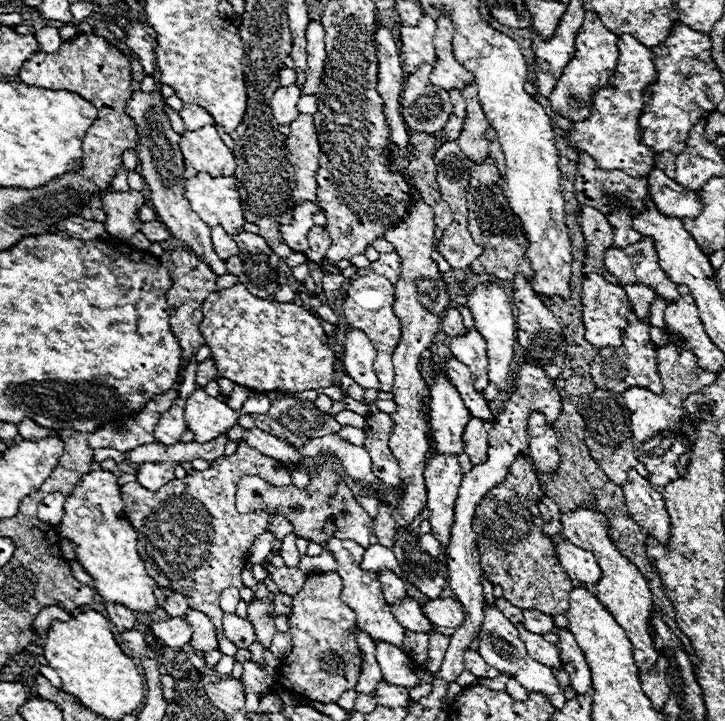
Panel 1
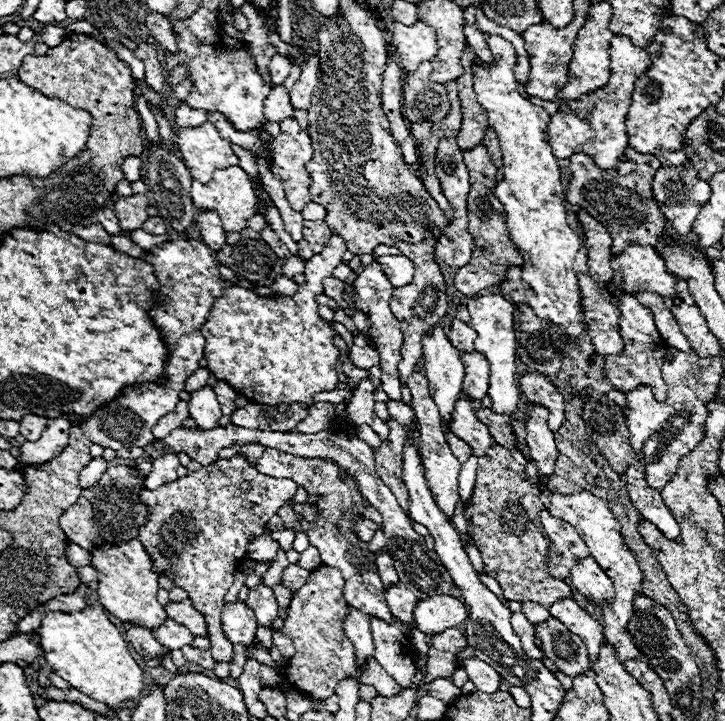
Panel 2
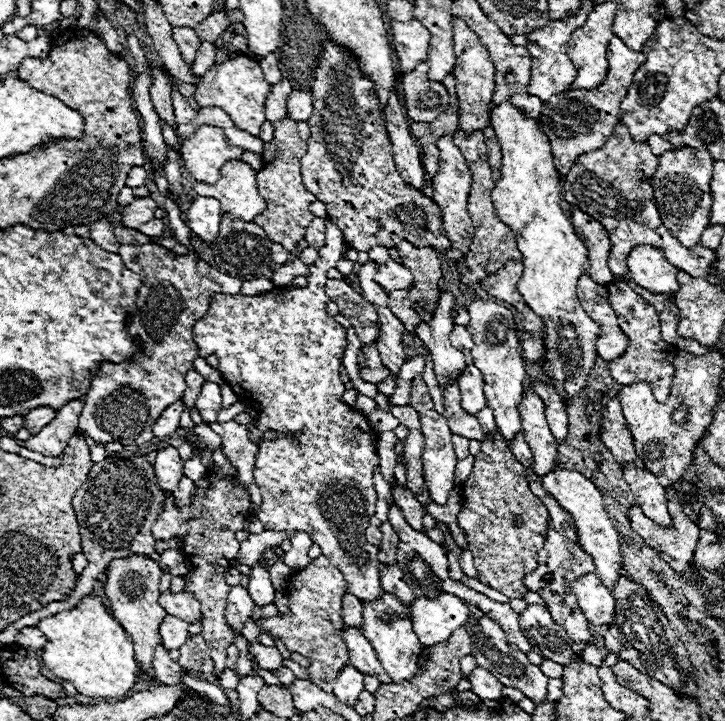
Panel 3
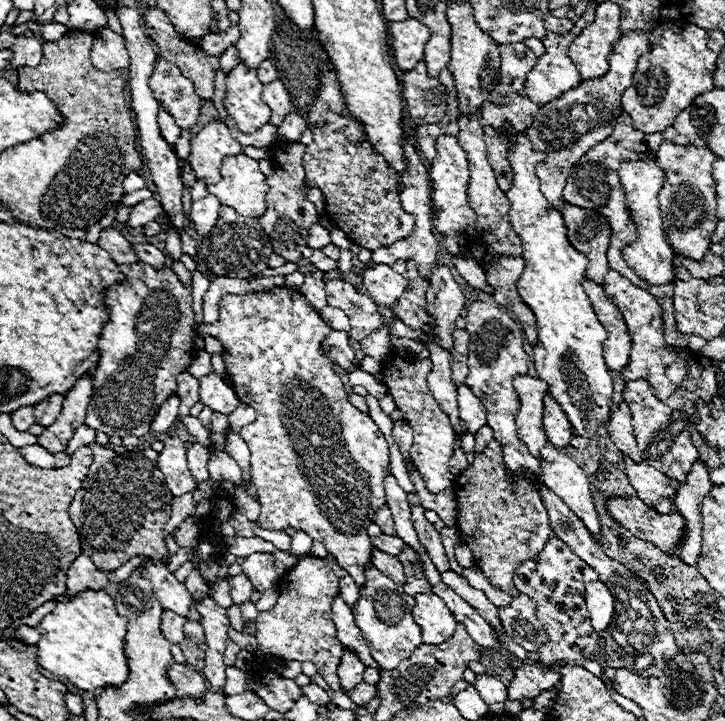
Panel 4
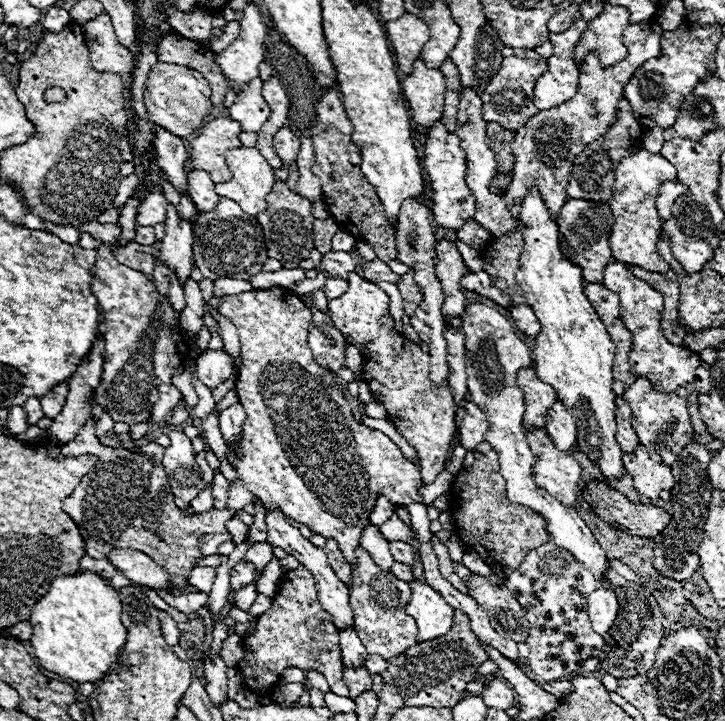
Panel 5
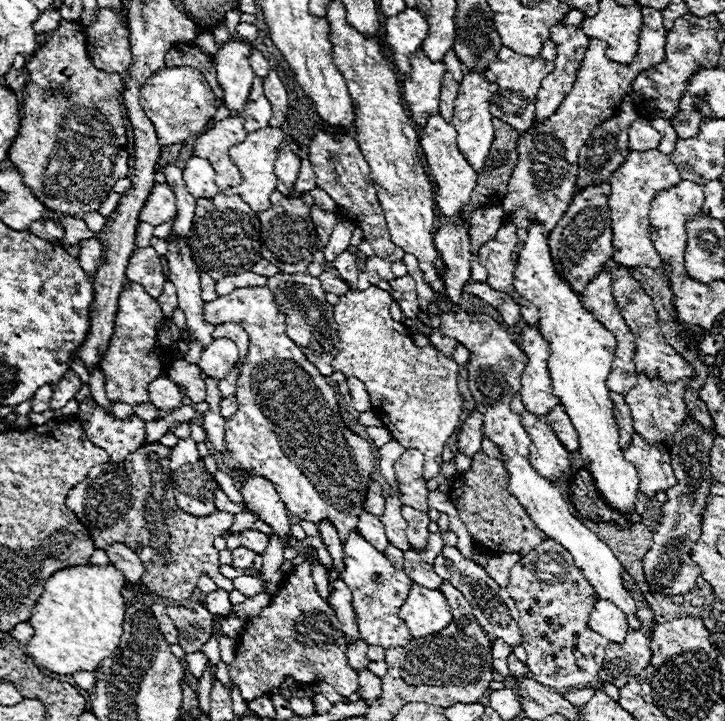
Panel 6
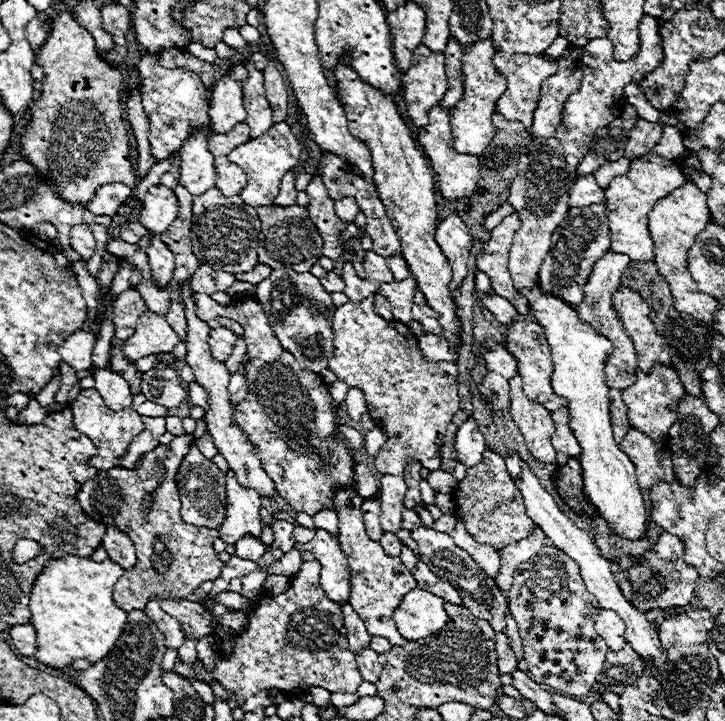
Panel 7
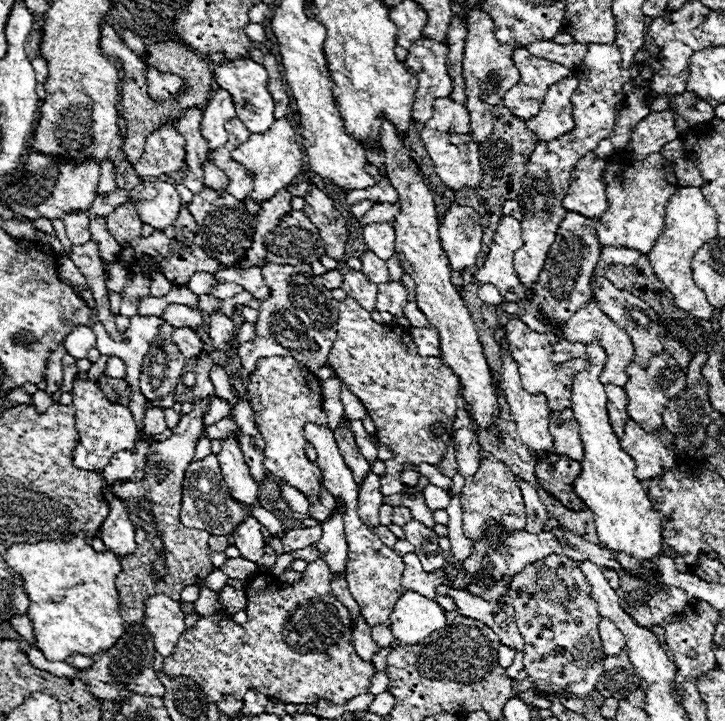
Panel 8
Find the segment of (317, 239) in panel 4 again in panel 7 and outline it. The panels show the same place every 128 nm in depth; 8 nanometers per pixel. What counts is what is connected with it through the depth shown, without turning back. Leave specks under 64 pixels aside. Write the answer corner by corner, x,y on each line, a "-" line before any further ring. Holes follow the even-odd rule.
312,178
312,182
306,188
306,194
310,196
308,204
310,218
316,224
320,236
324,238
322,254
330,260
336,260
344,254
344,246
340,244
338,236
346,228
346,224
336,216
334,200
328,196
328,190
320,178

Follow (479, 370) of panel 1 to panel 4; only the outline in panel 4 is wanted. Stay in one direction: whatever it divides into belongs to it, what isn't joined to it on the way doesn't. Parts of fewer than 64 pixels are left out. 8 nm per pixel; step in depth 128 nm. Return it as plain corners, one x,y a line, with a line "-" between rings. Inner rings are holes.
466,384
458,388
458,406
460,406
460,418
466,426
466,432
476,436
478,430
486,426
486,408

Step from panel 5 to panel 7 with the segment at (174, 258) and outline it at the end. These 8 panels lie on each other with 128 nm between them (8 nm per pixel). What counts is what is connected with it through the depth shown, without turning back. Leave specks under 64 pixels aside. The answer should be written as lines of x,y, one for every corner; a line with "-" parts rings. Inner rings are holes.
190,280
188,282
182,282
180,284
180,294
182,294
182,300
184,300
184,306
186,306
186,320
188,320
188,340
186,340
186,346
188,346
188,356
184,358
186,364
194,370
194,376
196,376
196,382
200,386
206,388
208,392
208,412
206,412
206,428
208,432
212,434
212,440
218,448
218,452
226,458
226,462
230,464
230,468
236,470
236,478
240,478
240,484
242,486
252,486
256,492
260,492
262,496
274,496
274,482
268,478
268,474
260,468
260,460
254,452
254,446
248,442
246,434
242,432
240,426
234,424
232,420
232,414
234,414
234,408
236,404
230,402
230,392
228,392
228,380
230,380
230,372
228,368
224,366
224,362
216,362
212,358
212,352
210,352
210,346
208,346
208,332
210,332
210,326
206,322
202,322
198,316
196,316
196,306
190,298

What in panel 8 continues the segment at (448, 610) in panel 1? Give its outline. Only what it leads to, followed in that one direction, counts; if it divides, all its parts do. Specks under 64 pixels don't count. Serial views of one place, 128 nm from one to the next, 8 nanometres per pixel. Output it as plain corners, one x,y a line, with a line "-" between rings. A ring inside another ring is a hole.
410,590
400,596
390,618
390,630
400,646
418,644
444,626
444,610
432,598

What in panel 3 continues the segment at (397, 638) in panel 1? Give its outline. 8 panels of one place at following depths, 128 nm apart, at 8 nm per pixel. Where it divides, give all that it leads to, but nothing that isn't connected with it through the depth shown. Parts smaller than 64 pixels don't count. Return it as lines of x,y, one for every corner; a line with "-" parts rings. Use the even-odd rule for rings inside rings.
326,220
326,233
325,244
318,250
318,264
314,264
310,268
310,276
308,276
308,286
306,288
274,288
272,292
266,292
266,294
258,294
258,296
244,296
244,294
214,294
212,296
212,302
210,302
210,310
204,318
200,318
200,322
196,322
194,326
194,340
198,342
200,346
200,356
206,358
208,354
216,354
218,356
218,370
222,374
222,378
226,380
226,384
236,392
238,400
256,410
258,412
258,424
254,430
248,430
248,438
258,446
258,454
256,454
256,464
254,464
254,482
258,484
258,488
262,490
262,506
260,506
260,512
258,512
258,520
262,522
264,530
276,530
276,532
288,532
288,530
304,530
310,534
312,542
318,544
322,548
322,554
332,562
332,566
336,566
346,582
348,582
348,592
350,594
356,594
356,598
360,598
362,602
370,602
370,600
376,600
380,594
382,594
382,588
380,588
380,562
378,562
378,548
368,544
366,538
364,538
364,528
368,526
368,520
372,516
372,510
376,508
376,490
374,490
374,482
372,482
372,474
374,474
374,468
378,466
380,462
380,456
378,456
378,448
376,448
376,432
374,428
370,426
370,422
366,420
366,416
362,416
358,410
354,410
352,406
344,404
342,402
342,394
344,394
344,384
340,380
340,366
342,366
342,358
344,358
344,350
346,350
346,330
332,318
326,314
326,304
330,302
330,298
326,296
324,292
324,282
326,282
326,272
330,268
336,268
338,260
342,258
342,242
344,242
344,236
342,232
330,222
-
266,430
276,430
276,432
298,432
296,438
276,438
276,440
264,440
262,442
262,436

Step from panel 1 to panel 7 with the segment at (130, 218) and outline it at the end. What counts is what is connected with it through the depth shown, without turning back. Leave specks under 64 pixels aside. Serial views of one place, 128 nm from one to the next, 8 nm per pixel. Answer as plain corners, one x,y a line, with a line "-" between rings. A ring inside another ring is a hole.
164,184
150,186
146,196
144,196
144,200
142,200
140,222
148,230
162,234
176,220
178,208
180,208
180,202
178,202
178,198
176,198
172,188
164,186

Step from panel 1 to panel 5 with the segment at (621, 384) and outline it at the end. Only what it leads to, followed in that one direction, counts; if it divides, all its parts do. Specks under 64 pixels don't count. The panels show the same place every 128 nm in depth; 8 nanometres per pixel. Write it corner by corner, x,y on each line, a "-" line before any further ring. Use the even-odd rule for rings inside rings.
612,262
604,268
604,286
610,290
616,290
620,296
620,308
622,308
622,322
628,326
628,330
634,336
634,346
630,350
630,368
636,378
648,378
654,386
654,390
660,392
672,392
680,388
682,384
694,382
694,372
702,364
698,354
692,354
692,350
670,344
662,330
660,330
660,314
664,310
664,300
660,292
656,292
646,282
638,280
624,262

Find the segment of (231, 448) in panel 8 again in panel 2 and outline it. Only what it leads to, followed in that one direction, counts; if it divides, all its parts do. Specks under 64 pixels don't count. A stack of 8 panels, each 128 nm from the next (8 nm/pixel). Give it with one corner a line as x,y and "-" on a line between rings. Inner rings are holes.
262,580
258,582
256,588
248,592
246,604
252,606
256,614
258,626
272,626
272,622
278,618
278,602
270,586
266,586

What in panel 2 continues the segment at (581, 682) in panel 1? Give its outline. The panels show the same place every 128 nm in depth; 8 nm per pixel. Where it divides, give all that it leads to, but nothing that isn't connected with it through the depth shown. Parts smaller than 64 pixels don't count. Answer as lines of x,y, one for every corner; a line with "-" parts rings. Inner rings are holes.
554,616
534,626
534,634
540,640
538,646
544,656
550,658
560,672
574,678
576,674
582,674
582,670
588,670
592,666
584,642

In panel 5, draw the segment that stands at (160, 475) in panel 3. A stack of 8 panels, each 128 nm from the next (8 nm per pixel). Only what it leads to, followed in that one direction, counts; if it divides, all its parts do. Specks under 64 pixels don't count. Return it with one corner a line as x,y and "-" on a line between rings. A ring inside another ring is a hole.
172,432
168,436
172,444
166,448
162,464
176,498
176,506
184,510
204,490
206,484
202,480
200,466
196,464
190,438
184,432

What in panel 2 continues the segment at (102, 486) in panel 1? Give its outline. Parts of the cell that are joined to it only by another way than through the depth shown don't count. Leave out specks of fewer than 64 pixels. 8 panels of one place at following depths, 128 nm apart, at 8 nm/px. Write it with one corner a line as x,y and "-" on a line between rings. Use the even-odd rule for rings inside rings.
100,456
88,462
88,466
84,466
84,470
80,472
80,486
90,486
92,482
96,482
96,478
100,478
100,474
104,474
104,470
108,468
108,462
-
140,540
124,546
100,546
92,552
92,566
98,570
98,596
102,606
122,622
158,628
166,618
164,606
158,602
158,574
152,570
152,558

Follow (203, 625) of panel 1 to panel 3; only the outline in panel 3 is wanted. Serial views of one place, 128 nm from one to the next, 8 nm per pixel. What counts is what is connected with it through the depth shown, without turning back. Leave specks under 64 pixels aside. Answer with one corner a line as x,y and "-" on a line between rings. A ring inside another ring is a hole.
186,590
176,592
176,594
164,592
164,594
160,594
158,602
160,602
160,606
164,606
164,610
168,614
176,614
176,618
184,618
184,622
194,622
194,620
202,618
198,600

